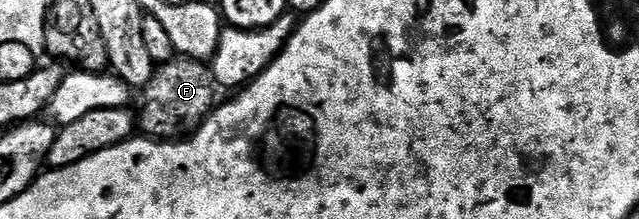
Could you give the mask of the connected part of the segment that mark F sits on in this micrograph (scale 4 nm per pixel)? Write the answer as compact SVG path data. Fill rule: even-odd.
M175 57L155 66L152 81L144 88L147 103L140 111L143 136L159 141L177 141L194 134L216 106L216 82L211 68L201 59Z

